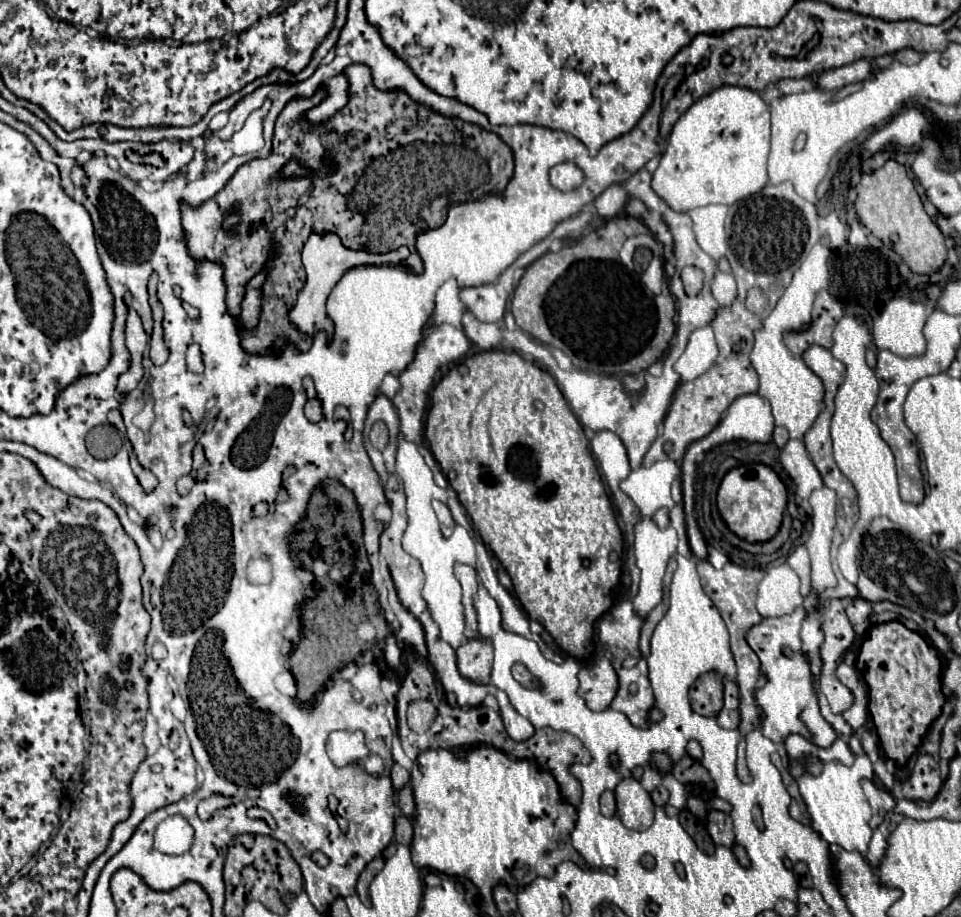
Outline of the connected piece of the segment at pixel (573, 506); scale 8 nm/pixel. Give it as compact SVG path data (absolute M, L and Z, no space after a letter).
M500 349L480 351L448 371L448 375L434 387L434 391L430 395L430 403L432 405L428 409L424 433L430 443L432 455L440 463L442 473L450 481L452 489L458 493L460 503L466 507L468 515L472 517L476 531L482 535L484 543L494 551L494 555L500 559L500 563L506 567L508 575L512 577L514 593L516 593L518 601L522 603L524 611L530 615L530 619L536 619L546 627L546 631L556 639L556 643L562 651L566 651L568 655L574 655L574 657L590 655L594 649L594 643L590 643L594 639L594 621L612 607L610 591L618 585L618 579L622 573L622 533L618 529L618 523L616 523L616 517L612 511L612 503L606 495L598 469L590 455L588 439L582 431L582 425L578 423L578 419L574 417L570 407L566 405L556 381L552 379L552 375L548 371L536 367L532 361L526 361L524 357L520 357L514 351L512 353L500 351Z

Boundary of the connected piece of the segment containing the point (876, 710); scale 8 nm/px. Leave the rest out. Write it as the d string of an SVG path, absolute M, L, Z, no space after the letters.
M888 621L868 629L854 665L862 665L862 677L868 685L870 699L868 709L884 753L896 759L898 765L904 765L944 705L938 651L902 623Z

